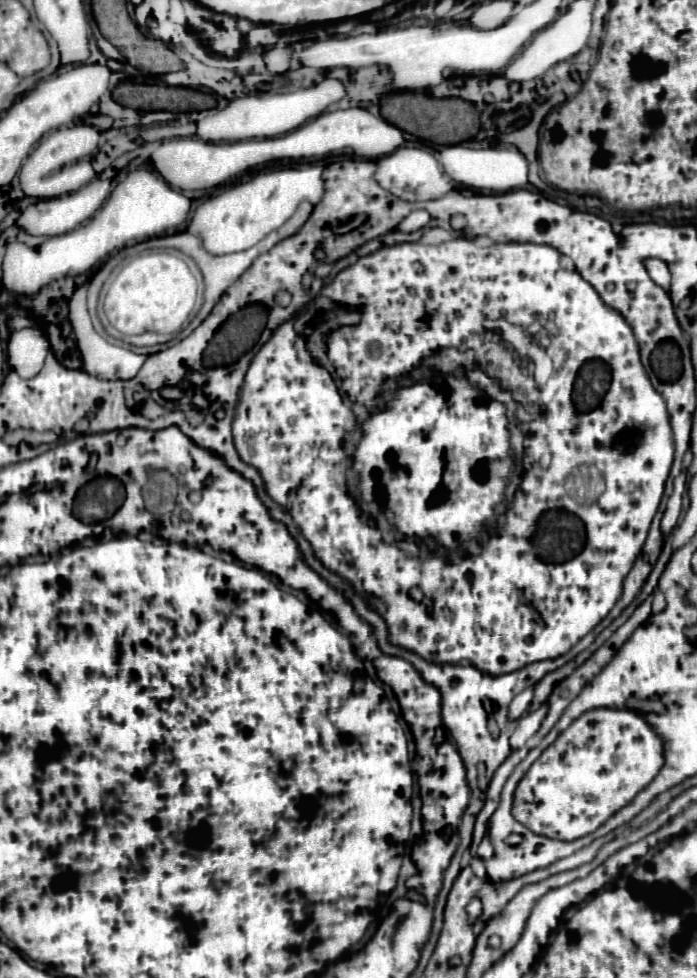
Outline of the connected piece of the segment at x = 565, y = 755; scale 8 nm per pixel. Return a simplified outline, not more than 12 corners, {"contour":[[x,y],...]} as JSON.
{"contour":[[633,710],[581,714],[517,786],[537,834],[595,832],[663,766]]}

